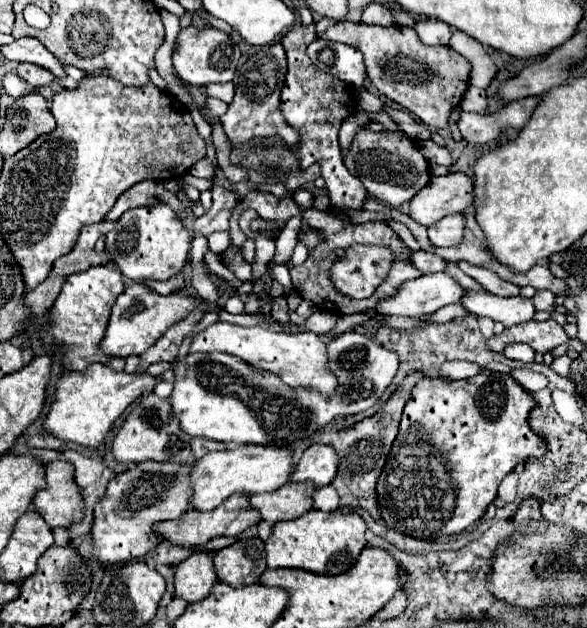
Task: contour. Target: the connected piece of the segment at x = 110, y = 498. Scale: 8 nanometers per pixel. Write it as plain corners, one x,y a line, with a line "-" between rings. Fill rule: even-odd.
141,462
115,476
105,496
95,506
93,556
103,564
125,564
151,552
163,538
153,530
155,522
173,520
191,508
191,462

